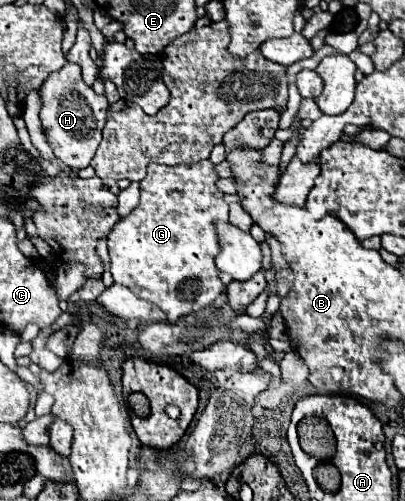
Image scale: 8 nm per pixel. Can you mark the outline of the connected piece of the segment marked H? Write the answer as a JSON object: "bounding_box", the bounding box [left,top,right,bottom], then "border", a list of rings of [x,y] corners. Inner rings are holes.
{"bounding_box":[40,62,108,170],"border":[[[66,62],[58,72],[52,72],[46,78],[46,84],[42,84],[40,88],[40,96],[42,96],[40,120],[42,120],[42,128],[46,130],[48,144],[66,166],[76,170],[86,168],[90,164],[100,144],[102,126],[108,110],[106,96],[94,94],[94,90],[84,84],[80,70],[82,68],[78,68],[78,64]]]}

